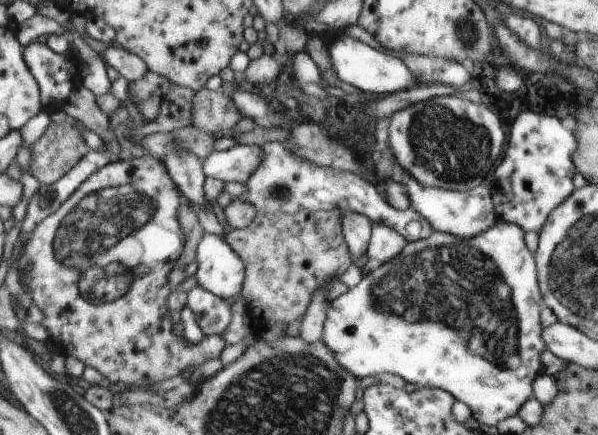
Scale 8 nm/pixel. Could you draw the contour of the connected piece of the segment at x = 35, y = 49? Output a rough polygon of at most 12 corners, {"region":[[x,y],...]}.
{"region":[[43,42],[24,50],[44,110],[62,109],[80,81],[80,63]]}

